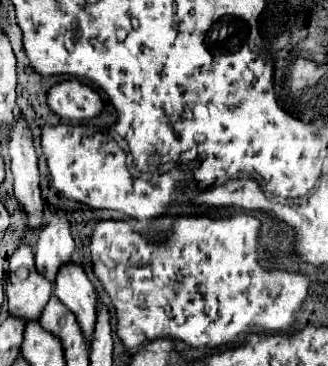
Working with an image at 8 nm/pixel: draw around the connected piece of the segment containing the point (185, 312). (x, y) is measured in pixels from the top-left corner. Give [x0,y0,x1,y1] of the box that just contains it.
[92,214,310,350]

